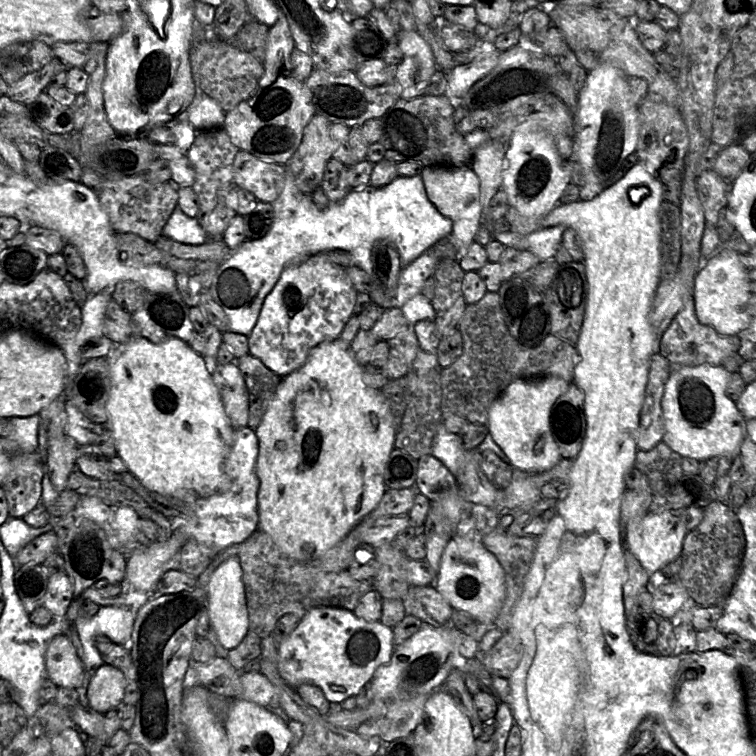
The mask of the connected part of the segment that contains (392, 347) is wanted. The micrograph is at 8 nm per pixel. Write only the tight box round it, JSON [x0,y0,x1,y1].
[381,323,420,380]

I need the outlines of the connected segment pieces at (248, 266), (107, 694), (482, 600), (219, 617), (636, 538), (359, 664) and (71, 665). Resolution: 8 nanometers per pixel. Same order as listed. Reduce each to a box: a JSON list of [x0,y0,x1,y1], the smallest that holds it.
[[209,169,453,336],[87,664,128,713],[434,536,505,627],[207,556,249,651],[626,511,687,578],[278,607,394,703],[46,634,84,689]]

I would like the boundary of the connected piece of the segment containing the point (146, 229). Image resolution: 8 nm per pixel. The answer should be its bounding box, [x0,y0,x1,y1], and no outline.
[98,174,178,243]

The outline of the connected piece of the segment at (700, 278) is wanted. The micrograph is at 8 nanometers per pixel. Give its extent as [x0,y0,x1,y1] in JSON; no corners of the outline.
[693,250,753,335]

